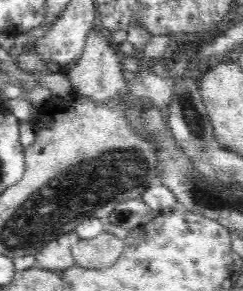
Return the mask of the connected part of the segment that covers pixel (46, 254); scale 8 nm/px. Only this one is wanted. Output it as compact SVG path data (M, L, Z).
M76 231L59 236L56 240L47 243L47 245L35 254L38 266L49 271L65 271L76 265L76 261L71 253L71 248L78 244L81 238Z

